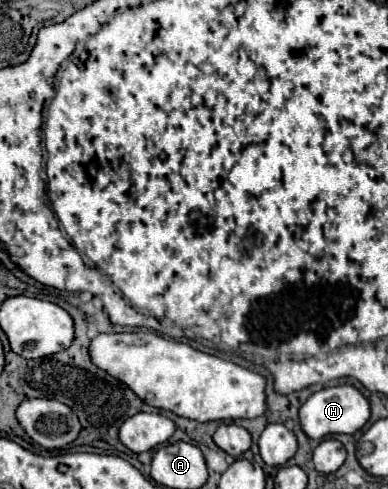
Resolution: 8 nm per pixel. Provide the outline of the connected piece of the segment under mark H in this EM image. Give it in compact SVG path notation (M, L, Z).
M352 385L324 387L308 397L308 401L300 407L300 425L302 431L312 439L322 439L334 433L356 433L370 419L370 403L368 399Z

